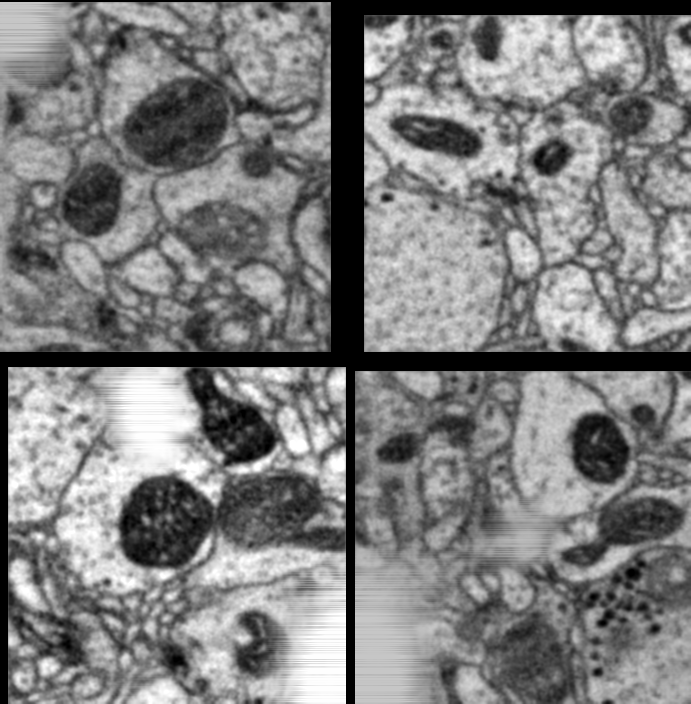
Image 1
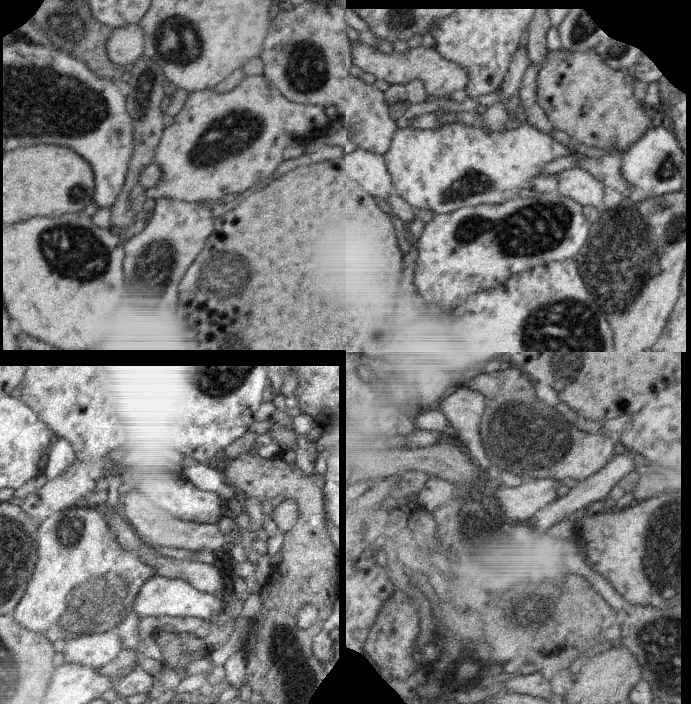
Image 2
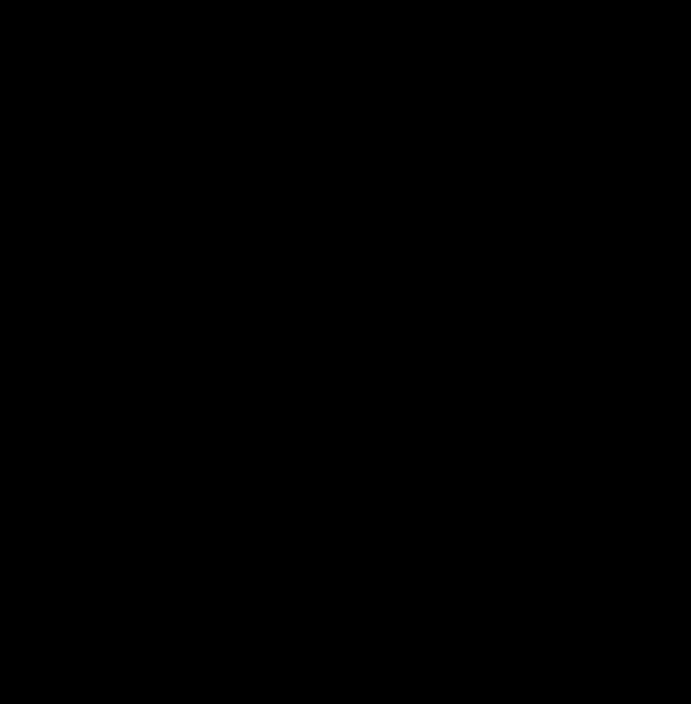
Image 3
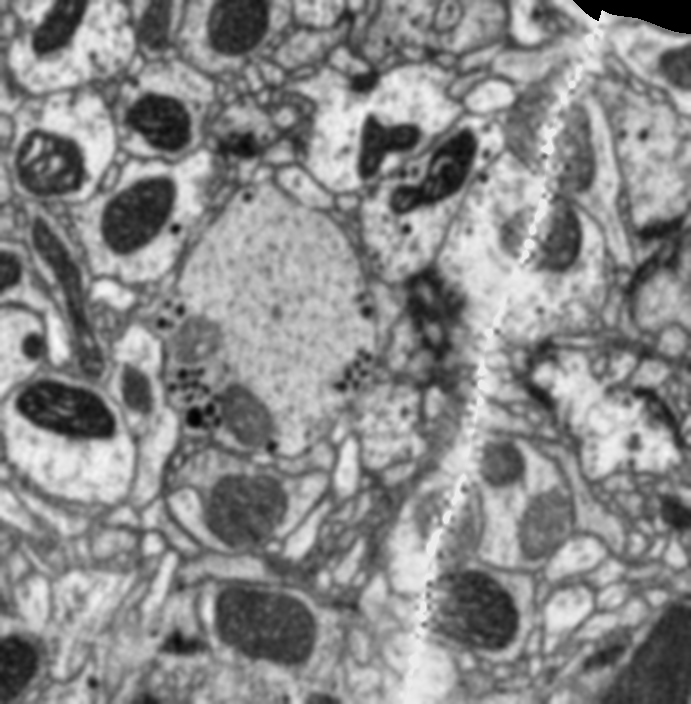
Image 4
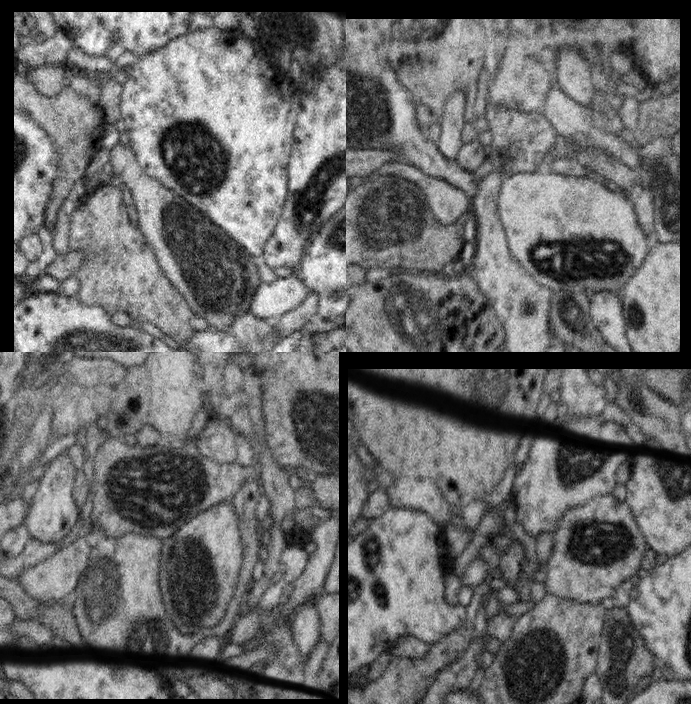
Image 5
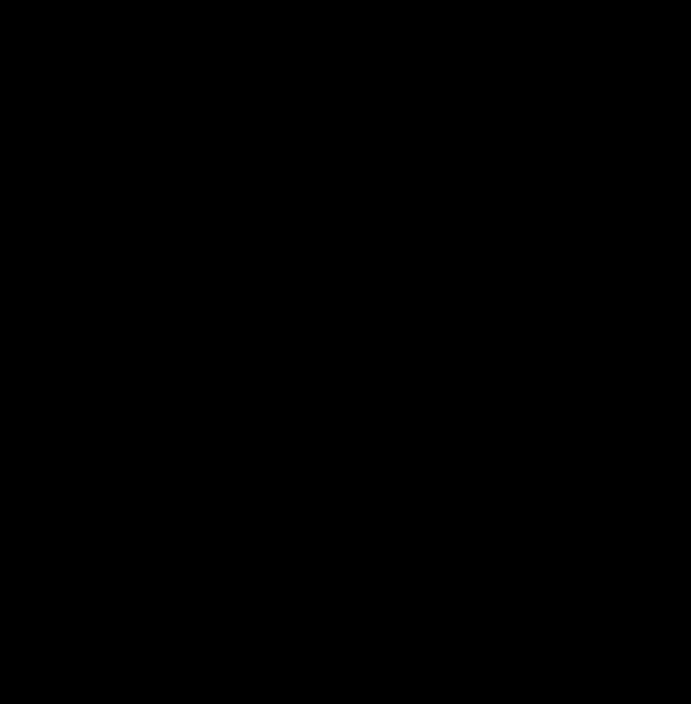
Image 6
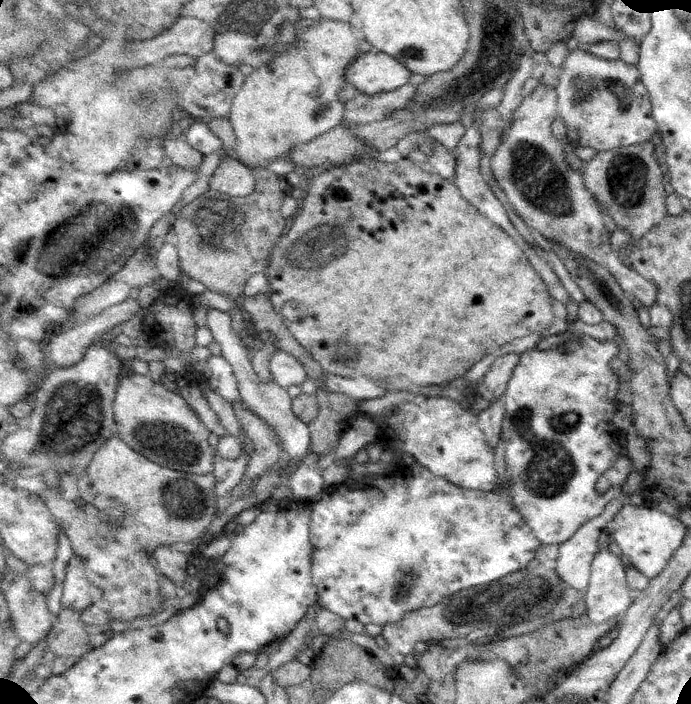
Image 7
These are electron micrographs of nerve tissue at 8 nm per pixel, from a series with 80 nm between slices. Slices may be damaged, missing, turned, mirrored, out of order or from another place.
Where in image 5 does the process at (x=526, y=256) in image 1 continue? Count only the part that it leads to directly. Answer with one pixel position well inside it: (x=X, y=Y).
(x=420, y=497)

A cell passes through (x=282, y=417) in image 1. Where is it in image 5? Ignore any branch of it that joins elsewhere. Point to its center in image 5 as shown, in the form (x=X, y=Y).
(x=270, y=303)

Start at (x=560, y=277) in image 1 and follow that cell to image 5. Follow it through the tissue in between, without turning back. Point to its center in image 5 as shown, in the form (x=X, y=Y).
(x=390, y=584)

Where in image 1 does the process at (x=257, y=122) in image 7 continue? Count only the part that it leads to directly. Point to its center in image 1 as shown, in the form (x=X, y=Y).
(x=570, y=457)

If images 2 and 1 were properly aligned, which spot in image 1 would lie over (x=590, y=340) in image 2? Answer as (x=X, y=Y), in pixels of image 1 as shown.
(x=185, y=545)

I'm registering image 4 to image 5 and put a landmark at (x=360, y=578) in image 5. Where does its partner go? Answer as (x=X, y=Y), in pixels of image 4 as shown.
(x=389, y=146)

